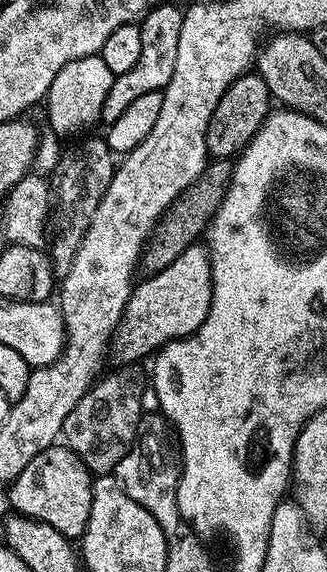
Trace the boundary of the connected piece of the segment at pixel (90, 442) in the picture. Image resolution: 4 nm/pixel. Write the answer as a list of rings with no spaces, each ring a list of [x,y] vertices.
[[[121,368],[125,369],[117,369],[109,374],[106,372],[100,379],[94,381],[87,395],[83,395],[79,403],[75,403],[75,411],[67,415],[61,428],[64,444],[93,475],[112,474],[117,468],[119,459],[123,459],[123,455],[127,455],[127,451],[133,448],[138,440],[137,424],[140,423],[141,417],[143,418],[141,391],[147,377],[137,370],[140,368]]]

